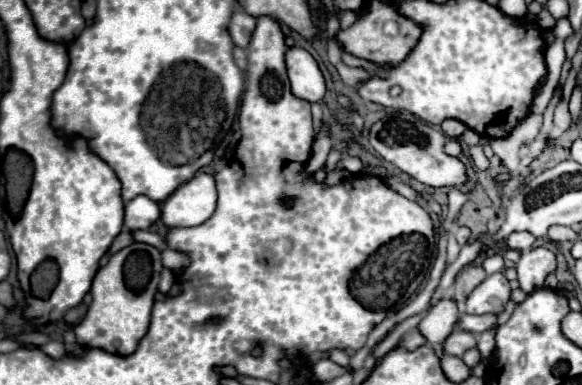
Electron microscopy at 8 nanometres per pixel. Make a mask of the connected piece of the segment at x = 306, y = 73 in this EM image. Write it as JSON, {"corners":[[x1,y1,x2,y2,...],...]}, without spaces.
{"corners":[[290,48,286,52,286,68,290,78,290,88,296,98,312,102,320,102,324,98,326,86,322,72,316,60,304,48]]}

